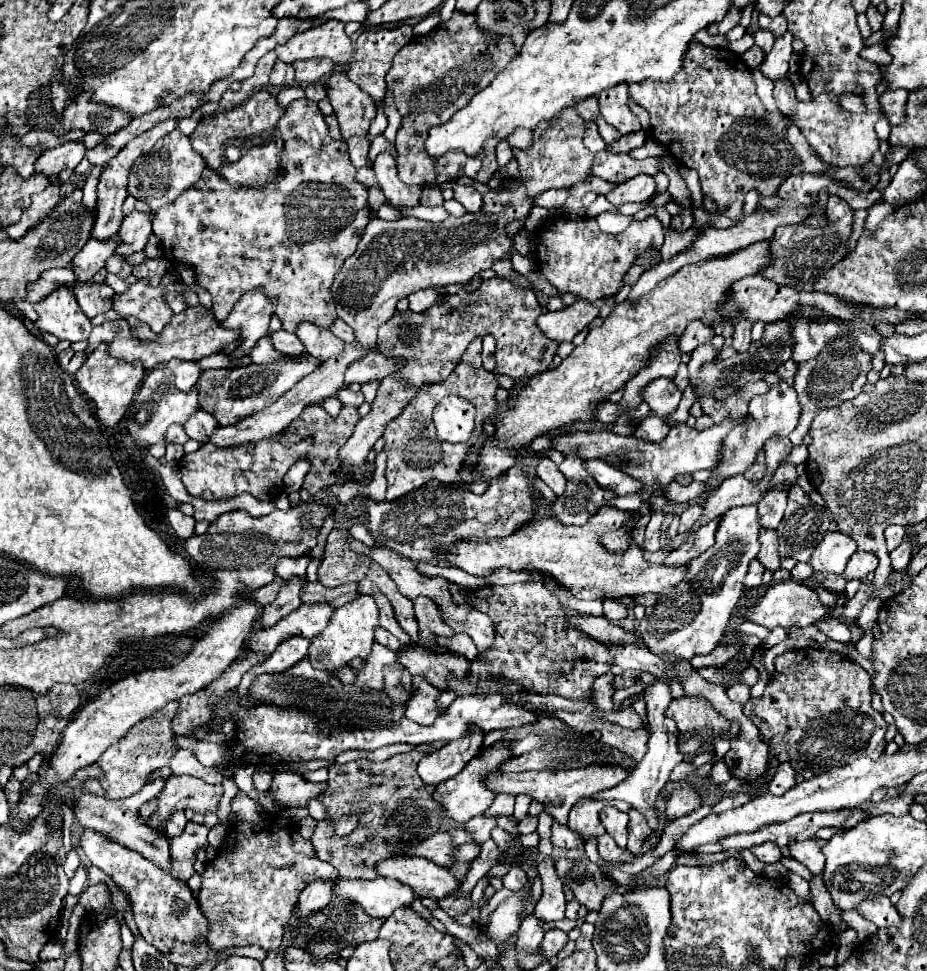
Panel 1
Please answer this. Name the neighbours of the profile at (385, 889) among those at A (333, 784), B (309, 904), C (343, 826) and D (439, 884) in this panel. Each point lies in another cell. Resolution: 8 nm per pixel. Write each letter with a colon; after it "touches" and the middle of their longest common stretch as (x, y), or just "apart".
A: touches (357, 878)
B: touches (331, 891)
C: apart
D: touches (402, 882)

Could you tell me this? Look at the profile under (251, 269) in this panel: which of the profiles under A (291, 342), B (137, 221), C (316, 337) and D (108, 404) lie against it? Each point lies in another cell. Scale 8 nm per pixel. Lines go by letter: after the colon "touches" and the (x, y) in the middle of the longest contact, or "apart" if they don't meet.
A: touches (288, 331)
B: touches (152, 223)
C: touches (311, 323)
D: apart

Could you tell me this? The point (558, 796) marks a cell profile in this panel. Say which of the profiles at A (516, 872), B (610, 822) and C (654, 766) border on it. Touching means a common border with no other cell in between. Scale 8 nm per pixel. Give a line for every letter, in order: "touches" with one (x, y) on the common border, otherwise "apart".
A: apart
B: apart
C: touches (614, 785)

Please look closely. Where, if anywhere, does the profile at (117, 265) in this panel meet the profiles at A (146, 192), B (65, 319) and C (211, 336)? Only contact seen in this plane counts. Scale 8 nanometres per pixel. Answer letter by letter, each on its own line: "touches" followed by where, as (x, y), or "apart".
A: apart
B: apart
C: apart

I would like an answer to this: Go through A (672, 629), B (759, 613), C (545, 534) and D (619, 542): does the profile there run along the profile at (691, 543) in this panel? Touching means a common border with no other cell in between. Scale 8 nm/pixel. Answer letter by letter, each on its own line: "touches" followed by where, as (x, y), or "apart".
A: touches (708, 547)
B: apart
C: touches (675, 564)
D: apart

